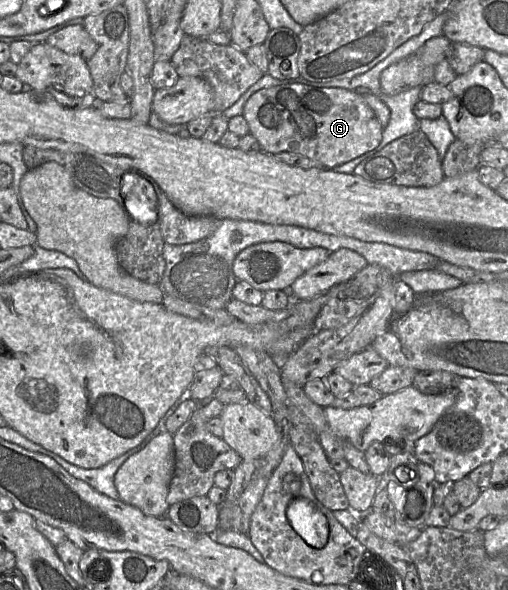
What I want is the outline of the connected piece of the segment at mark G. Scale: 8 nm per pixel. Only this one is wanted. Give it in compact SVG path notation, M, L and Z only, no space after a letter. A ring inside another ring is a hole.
M290 83L260 89L245 103L242 116L263 152L270 155L282 152L299 154L320 162L326 168L334 168L366 153L374 154L383 135L383 126L363 95L345 88Z

